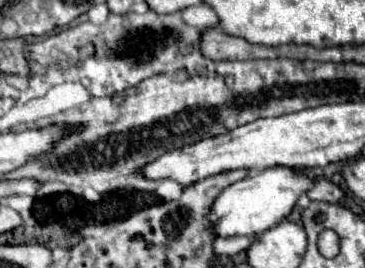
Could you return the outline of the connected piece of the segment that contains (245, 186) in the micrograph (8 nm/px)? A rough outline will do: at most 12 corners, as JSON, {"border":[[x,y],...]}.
{"border":[[266,168],[226,186],[208,212],[216,238],[282,222],[312,180]]}

